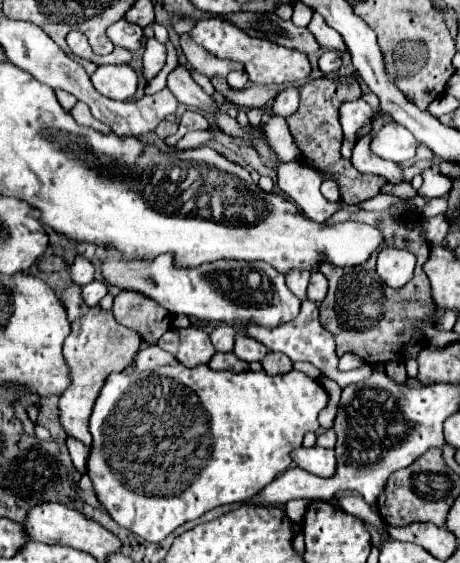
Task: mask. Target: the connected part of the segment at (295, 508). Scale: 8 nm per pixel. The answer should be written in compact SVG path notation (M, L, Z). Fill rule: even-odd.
M305 499L290 500L287 504L285 504L285 513L292 522L300 523L305 514L304 512L307 510L309 502L310 501Z

